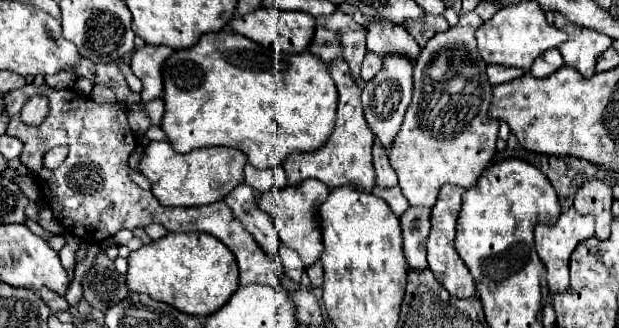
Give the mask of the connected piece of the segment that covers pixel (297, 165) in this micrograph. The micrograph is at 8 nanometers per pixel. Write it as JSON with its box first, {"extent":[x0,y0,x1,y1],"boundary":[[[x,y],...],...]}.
{"extent":[283,58,375,192],"boundary":[[[337,58],[329,72],[339,92],[339,108],[337,108],[337,122],[333,134],[329,136],[327,144],[321,150],[309,154],[293,154],[289,156],[289,160],[285,160],[283,168],[287,172],[287,186],[299,186],[307,178],[317,178],[331,188],[351,184],[361,192],[371,192],[375,186],[375,170],[371,158],[373,132],[367,128],[367,122],[363,118],[361,88],[349,76],[349,66],[345,66],[343,60]]]}

